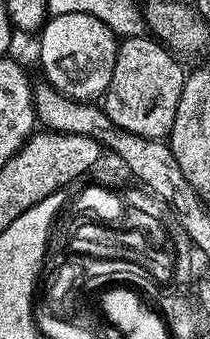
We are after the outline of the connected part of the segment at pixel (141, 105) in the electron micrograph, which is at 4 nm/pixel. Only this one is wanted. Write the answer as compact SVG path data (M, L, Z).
M152 35L124 37L118 43L115 70L103 97L105 113L114 128L152 140L168 137L187 75L180 62Z

